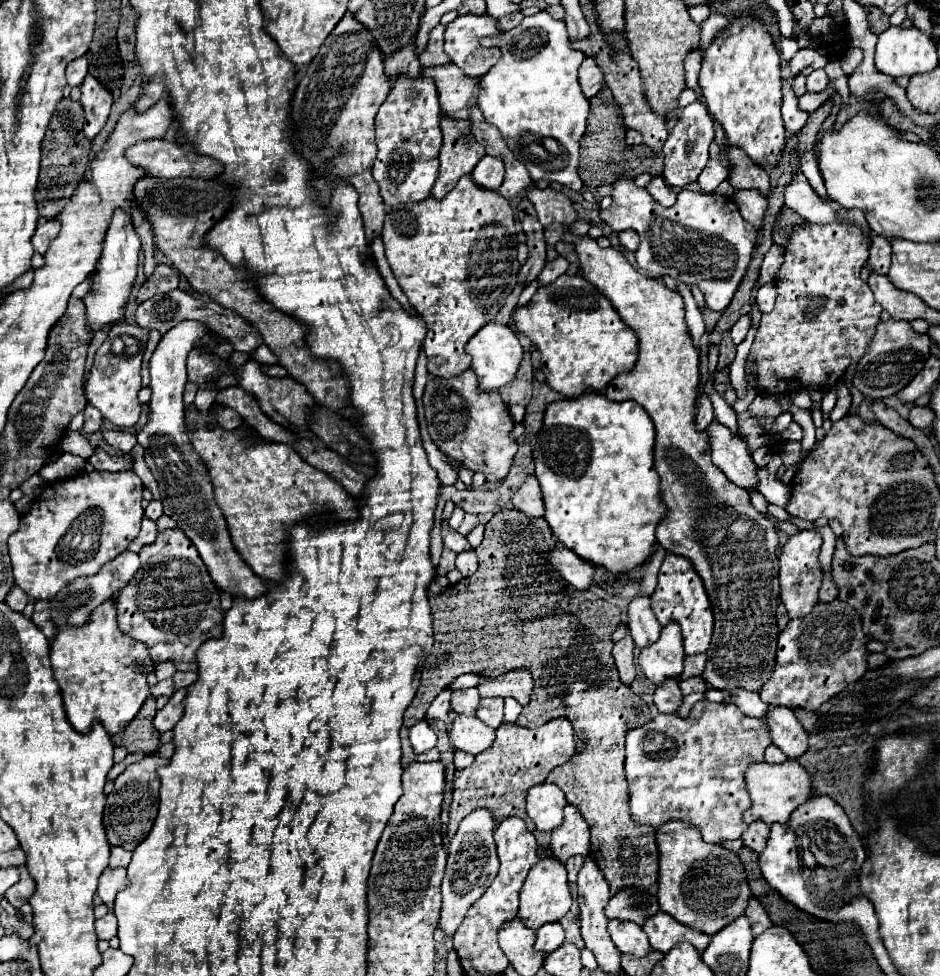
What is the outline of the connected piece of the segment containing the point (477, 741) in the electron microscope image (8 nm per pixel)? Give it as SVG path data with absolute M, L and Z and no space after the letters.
M457 716L453 728L449 730L449 742L455 750L479 754L489 746L493 746L495 728L483 724L475 716Z

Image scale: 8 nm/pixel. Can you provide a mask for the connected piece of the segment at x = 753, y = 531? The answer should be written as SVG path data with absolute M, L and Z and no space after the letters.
M573 234L563 236L565 242L575 244L575 252L581 262L583 276L603 292L615 310L621 314L623 322L629 324L639 336L639 358L631 372L619 374L605 390L605 396L623 402L633 400L647 410L657 430L657 446L655 446L655 462L657 474L661 478L661 496L667 506L667 518L657 528L657 542L671 554L685 556L695 572L701 576L703 586L707 590L713 614L715 614L715 630L711 638L711 646L707 650L707 666L701 678L717 690L733 692L737 688L761 692L763 684L771 678L775 670L775 652L777 652L777 604L779 604L779 558L777 546L779 536L777 528L751 506L749 494L735 486L727 476L711 462L709 452L709 434L695 428L695 410L699 398L699 350L693 346L689 328L685 324L683 298L669 290L661 280L651 278L647 274L637 272L627 258L615 248L601 248L591 238L577 238Z

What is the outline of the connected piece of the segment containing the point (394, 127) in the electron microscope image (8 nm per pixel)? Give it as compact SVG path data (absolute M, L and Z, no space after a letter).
M423 76L411 80L411 78L399 78L395 88L389 92L387 100L383 102L383 106L379 108L379 114L375 118L375 136L377 136L377 160L373 164L373 178L379 182L379 188L381 188L381 196L385 200L385 206L387 208L393 208L397 204L405 204L405 202L421 202L423 198L429 198L431 196L431 188L437 180L437 174L439 174L439 150L441 150L441 128L439 128L439 96L435 96L435 84L431 84L431 80L423 80Z

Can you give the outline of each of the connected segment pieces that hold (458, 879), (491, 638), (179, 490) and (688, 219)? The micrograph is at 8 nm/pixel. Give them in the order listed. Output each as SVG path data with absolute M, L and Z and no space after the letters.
M477 808L475 812L467 814L463 818L463 824L457 830L457 836L451 840L449 846L449 858L447 858L447 868L445 868L445 878L441 882L441 918L439 918L439 928L443 930L445 936L453 936L459 924L463 922L467 910L477 902L489 884L495 880L497 870L499 870L499 860L497 860L497 850L495 850L495 820L491 812L485 808Z
M517 510L499 512L489 520L489 524L485 526L485 538L481 546L475 548L479 558L479 570L473 576L447 586L439 594L429 592L435 644L425 658L419 690L405 712L405 726L411 728L419 720L423 720L435 696L445 690L453 678L465 672L473 672L479 676L499 676L515 668L529 668L535 680L535 690L531 702L523 706L515 724L537 728L553 718L567 718L575 728L577 750L573 758L567 764L555 768L547 776L547 782L557 784L565 792L567 802L573 804L589 824L591 858L605 874L611 886L611 894L617 894L625 886L657 894L659 852L655 842L655 830L651 826L637 824L631 818L629 788L623 770L627 732L651 722L653 714L649 706L643 704L641 696L637 696L629 686L621 684L613 662L611 634L621 622L619 608L607 600L601 600L593 592L575 590L565 580L547 576L549 568L547 560L543 560L545 554L537 550L547 550L555 544L557 540L545 518L527 520L523 512Z
M183 322L167 332L157 350L151 356L151 390L153 396L149 400L149 422L137 434L137 442L145 448L145 462L159 482L161 502L165 506L165 514L177 522L177 528L185 532L185 536L197 546L201 560L205 562L213 584L219 592L227 592L231 598L253 600L267 592L267 584L247 566L241 554L235 550L225 516L213 498L213 484L207 474L207 468L197 452L191 448L191 440L185 428L185 404L183 404L183 388L187 384L185 358L191 352L195 340L203 338L205 326L201 322Z
M631 178L617 180L613 184L611 198L613 198L611 206L607 210L601 210L601 220L605 224L609 224L611 228L615 228L617 232L621 228L633 228L639 234L641 244L635 252L635 258L637 258L637 264L641 270L649 272L651 276L669 274L671 278L679 278L685 274L691 280L681 280L681 282L697 284L701 288L701 292L705 294L707 308L725 310L729 306L741 278L745 276L747 264L749 264L753 248L755 248L755 226L743 220L733 198L685 189L679 192L675 208L663 208L657 200L651 198L647 188L635 186L635 182Z

